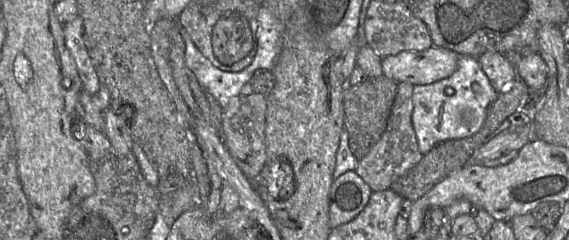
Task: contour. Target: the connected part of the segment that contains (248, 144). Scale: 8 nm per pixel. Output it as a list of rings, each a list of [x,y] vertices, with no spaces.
[[[252,92],[232,97],[223,109],[221,133],[224,144],[236,165],[246,178],[255,180],[267,160],[265,144],[267,96]]]

